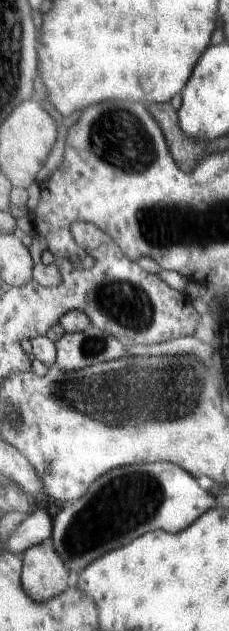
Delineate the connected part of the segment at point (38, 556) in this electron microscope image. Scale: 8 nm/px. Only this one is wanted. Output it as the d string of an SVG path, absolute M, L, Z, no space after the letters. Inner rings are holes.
M36 545L22 553L22 585L36 603L48 603L67 590L70 573L54 548Z

